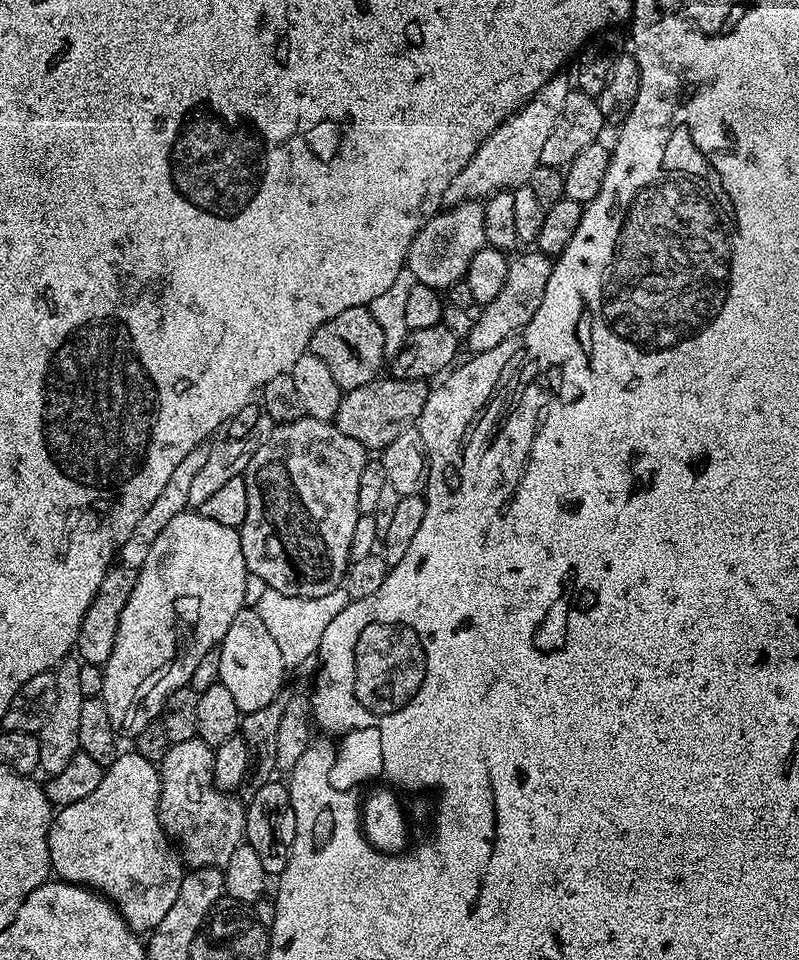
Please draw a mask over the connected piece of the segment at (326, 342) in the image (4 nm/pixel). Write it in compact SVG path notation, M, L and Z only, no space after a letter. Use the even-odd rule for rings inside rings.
M368 306L342 310L342 314L338 314L338 318L330 318L330 322L318 326L318 330L312 335L310 352L311 355L322 358L322 362L326 364L327 369L330 370L330 374L334 374L334 382L338 382L342 390L366 386L381 375L380 367L383 364L385 367L386 364L382 326L372 316L372 312Z

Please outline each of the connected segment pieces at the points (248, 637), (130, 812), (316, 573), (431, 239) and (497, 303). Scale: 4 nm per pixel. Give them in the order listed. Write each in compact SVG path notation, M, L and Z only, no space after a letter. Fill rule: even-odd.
M245 606L230 622L230 630L226 630L224 641L218 646L220 661L218 670L220 679L218 683L230 690L234 703L238 705L241 714L260 711L269 706L277 696L281 695L284 684L284 671L286 665L282 653L274 643L270 630L262 623L262 618L256 613L255 607Z
M135 750L121 751L117 755L115 762L109 768L104 769L102 782L98 782L98 787L93 793L86 794L86 798L81 798L78 802L70 802L70 806L59 809L53 815L52 825L48 827L48 849L52 859L51 871L59 879L65 880L67 884L80 884L84 888L91 888L92 891L100 893L104 899L112 901L117 910L120 911L121 918L137 934L151 933L152 929L158 926L158 922L162 922L162 918L166 918L166 910L170 910L170 906L174 906L174 898L178 898L178 886L182 886L182 878L186 871L179 851L174 847L173 841L168 839L164 827L160 824L159 767L155 763L147 761L146 758L142 758L142 755L135 752Z
M305 416L303 420L295 420L289 424L273 427L272 437L250 458L250 466L244 471L246 482L246 522L238 529L242 542L242 558L246 558L246 566L253 577L261 580L261 585L278 590L291 596L314 598L322 594L330 594L345 583L348 566L352 560L352 539L354 528L358 526L358 518L362 515L358 506L358 481L362 478L362 470L370 463L369 453L354 438L342 434L335 423L327 420L316 420L313 416Z
M462 200L459 204L445 207L420 227L410 250L406 266L414 272L416 283L425 284L437 290L447 290L452 284L461 283L468 275L468 267L474 258L486 246L486 222L483 203L474 200Z
M524 250L524 253L517 260L513 259L509 263L506 282L502 286L502 290L498 290L498 298L494 298L494 302L483 305L479 309L480 317L479 314L475 317L472 330L466 339L466 348L469 348L469 353L475 354L486 350L494 350L494 346L501 344L507 336L512 336L515 332L520 332L524 329L526 322L530 322L530 318L534 318L534 314L542 302L544 291L546 290L546 282L552 273L552 266L553 261L539 250Z

